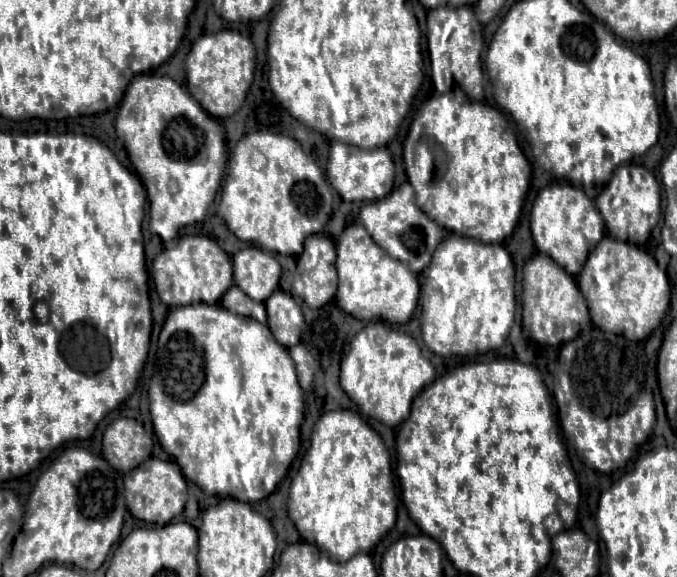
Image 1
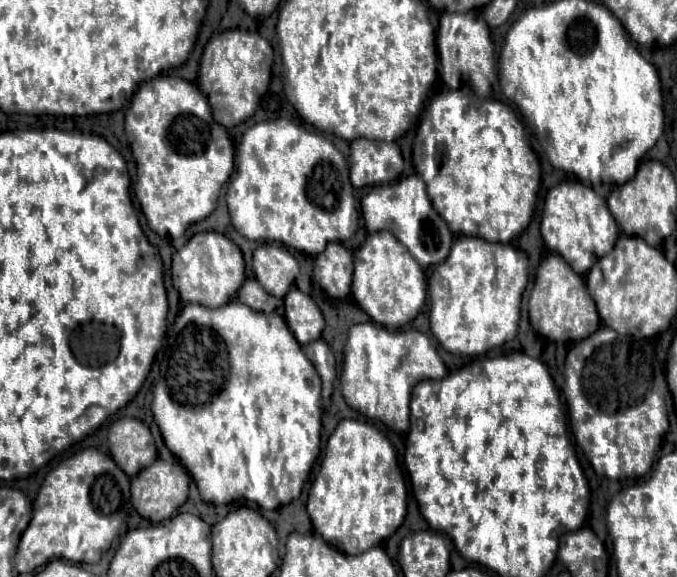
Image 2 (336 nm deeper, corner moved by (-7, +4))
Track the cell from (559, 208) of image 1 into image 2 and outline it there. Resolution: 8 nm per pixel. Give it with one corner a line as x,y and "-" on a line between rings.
564,181
554,186
544,204
540,232
548,250
560,254
578,274
586,274
602,254
610,252
618,238
618,224
612,218
606,200
596,196
590,186
580,182

